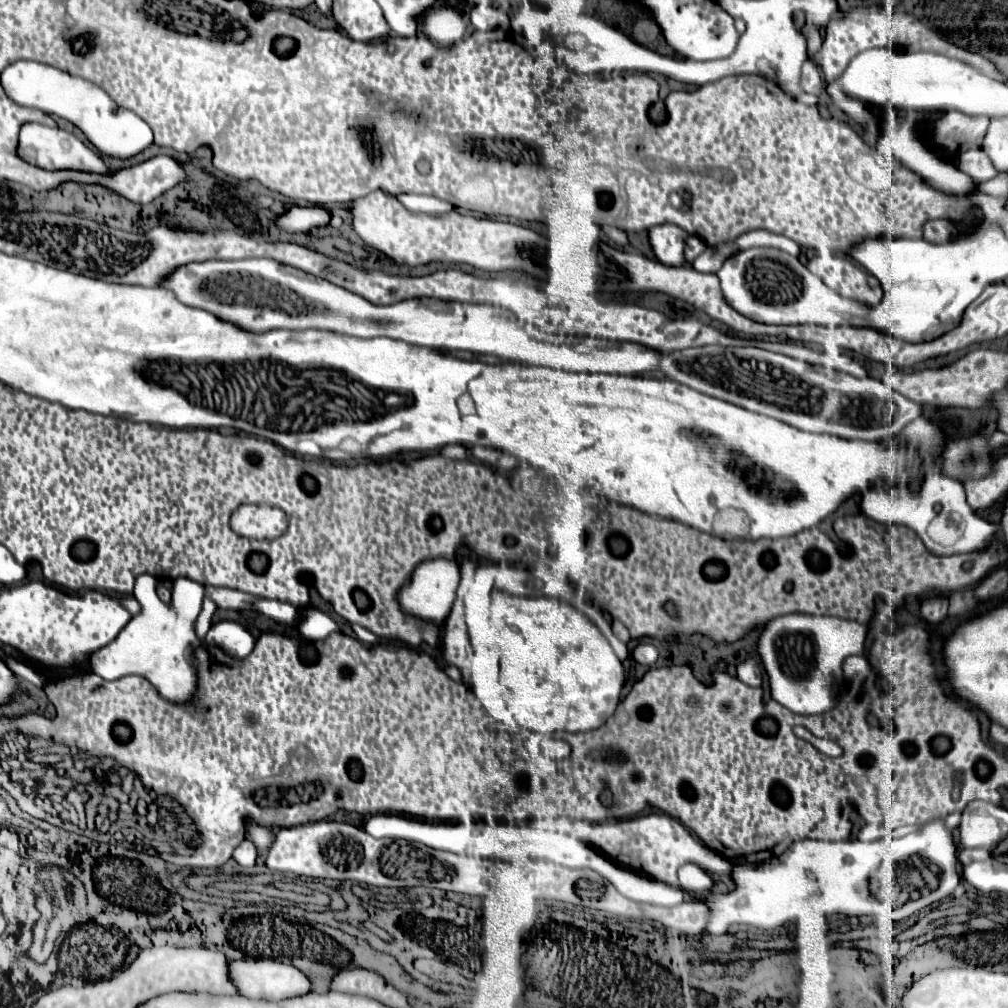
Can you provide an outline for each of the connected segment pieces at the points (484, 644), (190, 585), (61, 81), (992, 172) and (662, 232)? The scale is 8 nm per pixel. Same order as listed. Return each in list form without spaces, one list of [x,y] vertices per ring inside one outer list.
[[[493,591],[491,603],[469,621],[469,639],[475,649],[497,649],[499,681],[509,711],[525,729],[539,733],[591,731],[613,715],[623,687],[623,667],[601,631],[569,603],[551,597],[513,597]]]
[[[139,575],[135,581],[133,597],[141,603],[141,613],[135,615],[111,645],[101,647],[91,655],[91,671],[103,679],[115,681],[125,675],[145,677],[159,695],[175,705],[187,705],[197,695],[197,671],[194,651],[201,645],[195,633],[195,619],[203,603],[203,585],[179,577],[173,583],[171,601],[163,603],[157,597],[157,579],[151,575]]]
[[[17,61],[11,67],[3,69],[1,85],[5,85],[5,93],[11,101],[25,107],[41,109],[49,115],[57,115],[79,127],[91,141],[91,145],[95,145],[95,149],[105,157],[131,159],[153,143],[153,131],[141,117],[137,117],[129,109],[119,107],[95,83],[85,81],[81,77],[73,77],[51,65],[35,61]]]
[[[971,149],[959,155],[959,169],[967,173],[977,185],[983,181],[989,181],[997,175],[997,169],[993,167],[991,159],[987,159],[985,151],[981,149]]]
[[[663,223],[649,229],[649,243],[651,243],[653,255],[663,265],[679,267],[685,263],[683,251],[685,251],[687,237],[689,233],[673,223]]]

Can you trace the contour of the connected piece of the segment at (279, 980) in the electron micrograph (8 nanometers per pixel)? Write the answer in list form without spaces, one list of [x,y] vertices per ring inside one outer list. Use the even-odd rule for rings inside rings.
[[[241,959],[229,963],[231,981],[239,989],[241,995],[251,999],[267,999],[267,1001],[279,1001],[279,999],[291,999],[295,995],[311,993],[311,981],[293,965],[281,963],[275,959]]]

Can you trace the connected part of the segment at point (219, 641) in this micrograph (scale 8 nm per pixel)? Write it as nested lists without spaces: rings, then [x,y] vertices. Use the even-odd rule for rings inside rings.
[[[221,621],[209,629],[205,643],[215,643],[219,649],[235,659],[245,659],[253,651],[255,639],[245,627],[233,621]]]

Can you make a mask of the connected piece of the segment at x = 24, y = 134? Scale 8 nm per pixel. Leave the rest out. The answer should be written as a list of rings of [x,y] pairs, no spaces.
[[[25,123],[21,127],[19,137],[19,157],[35,167],[43,167],[45,171],[59,171],[59,169],[77,169],[77,171],[89,171],[99,175],[109,175],[109,167],[103,163],[103,159],[89,149],[85,143],[81,143],[73,133],[63,131],[59,127],[45,127],[41,123]]]

